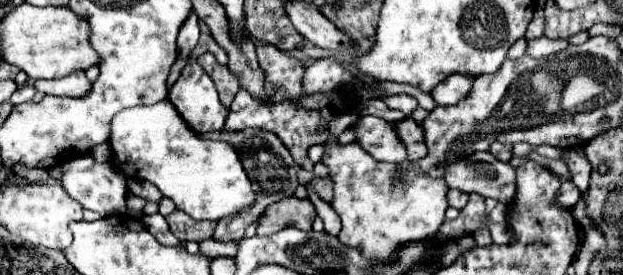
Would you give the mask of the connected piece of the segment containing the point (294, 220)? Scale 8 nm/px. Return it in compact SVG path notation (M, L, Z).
M285 197L267 207L265 217L257 229L257 235L271 235L285 227L297 227L301 231L311 231L313 219L317 217L315 205L309 199Z

